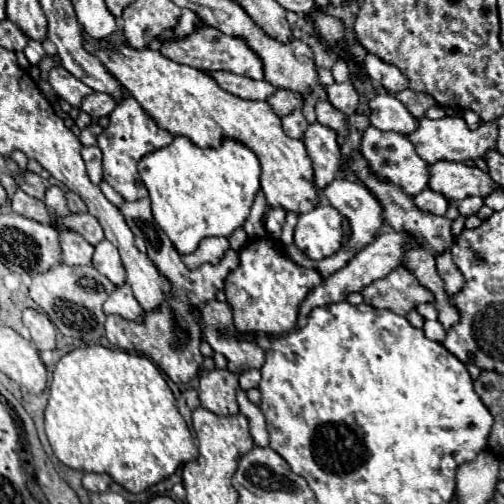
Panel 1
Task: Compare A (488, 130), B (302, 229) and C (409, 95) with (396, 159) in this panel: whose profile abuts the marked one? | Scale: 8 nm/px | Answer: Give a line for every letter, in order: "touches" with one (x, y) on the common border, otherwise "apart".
A: touches (415, 150)
B: apart
C: apart

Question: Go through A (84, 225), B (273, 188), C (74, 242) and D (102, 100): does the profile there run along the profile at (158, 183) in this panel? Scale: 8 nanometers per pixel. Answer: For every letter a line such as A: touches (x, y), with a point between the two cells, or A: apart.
A: apart
B: touches (220, 145)
C: apart
D: apart

